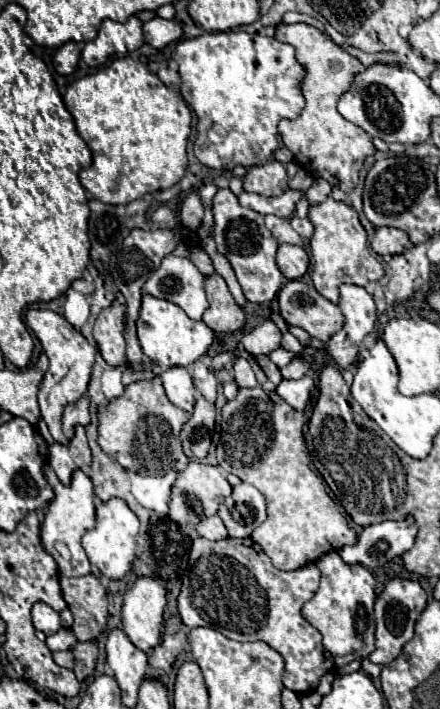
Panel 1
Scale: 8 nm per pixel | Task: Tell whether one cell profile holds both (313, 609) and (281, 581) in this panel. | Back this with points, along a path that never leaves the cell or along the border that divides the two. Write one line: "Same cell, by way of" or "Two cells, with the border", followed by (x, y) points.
Two cells, with the border (316, 563), (321, 572), (319, 588), (314, 597), (304, 604), (302, 616), (322, 634), (322, 642), (329, 656)

